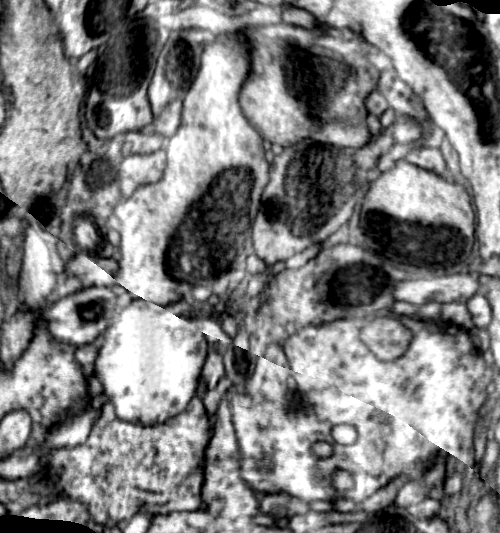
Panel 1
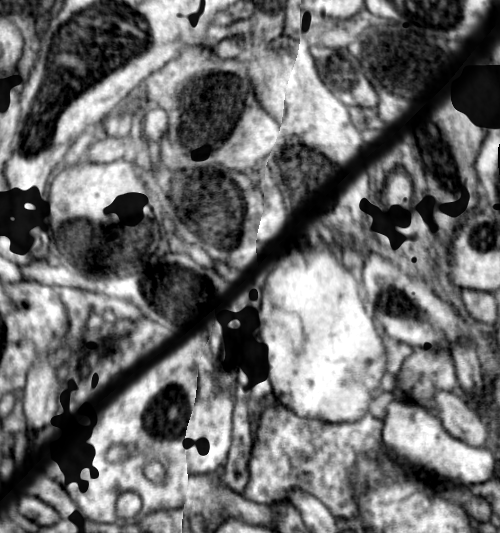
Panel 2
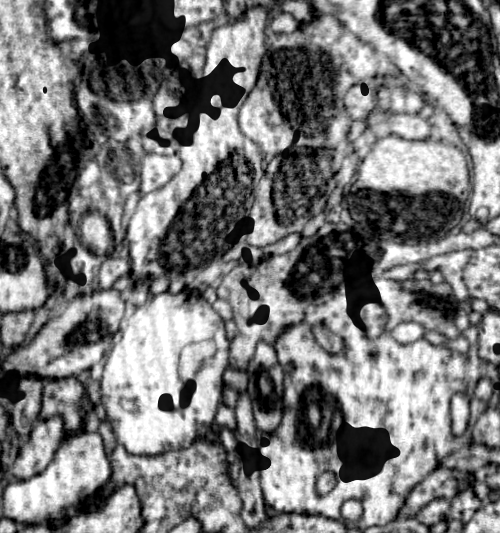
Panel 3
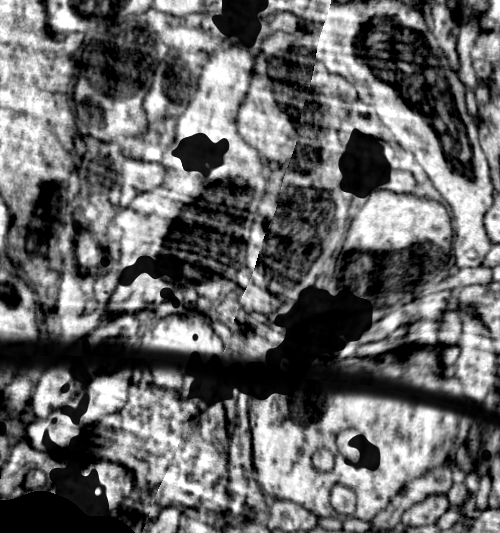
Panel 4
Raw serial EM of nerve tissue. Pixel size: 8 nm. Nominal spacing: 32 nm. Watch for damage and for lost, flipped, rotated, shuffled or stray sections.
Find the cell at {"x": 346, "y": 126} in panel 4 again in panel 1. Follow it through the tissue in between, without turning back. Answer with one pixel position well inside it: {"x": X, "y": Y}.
{"x": 375, "y": 103}

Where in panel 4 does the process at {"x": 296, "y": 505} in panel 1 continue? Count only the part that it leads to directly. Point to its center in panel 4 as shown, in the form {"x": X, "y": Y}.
{"x": 288, "y": 517}

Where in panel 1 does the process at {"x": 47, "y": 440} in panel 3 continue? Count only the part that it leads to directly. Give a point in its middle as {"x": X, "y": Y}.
{"x": 13, "y": 431}

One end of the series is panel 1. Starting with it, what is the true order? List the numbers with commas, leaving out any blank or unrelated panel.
1, 4, 2, 3

